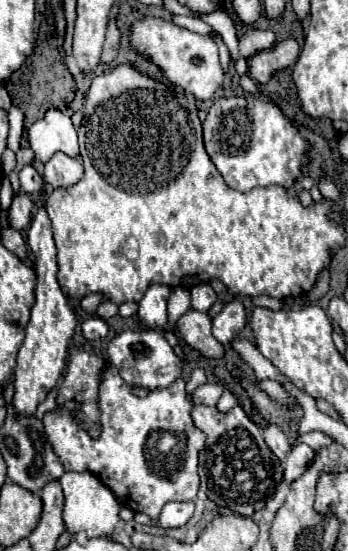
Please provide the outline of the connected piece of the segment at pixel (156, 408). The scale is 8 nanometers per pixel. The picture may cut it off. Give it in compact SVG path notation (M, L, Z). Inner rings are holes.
M110 365L106 369L106 373L104 373L104 381L100 383L100 413L102 413L100 415L100 423L102 423L102 435L100 435L100 439L88 437L88 433L84 433L80 429L80 425L76 425L70 419L70 415L66 415L70 409L76 407L76 403L68 403L66 405L66 411L50 411L50 413L46 413L42 423L44 423L46 437L48 437L48 441L50 441L52 449L54 449L54 453L56 453L56 457L60 459L60 463L64 465L66 471L76 471L76 473L90 471L92 475L96 475L104 485L108 485L116 493L118 501L124 507L130 507L132 511L142 511L142 513L146 513L150 517L158 517L160 511L162 511L162 507L168 501L194 501L196 499L196 493L198 493L198 485L200 485L200 477L198 477L198 453L200 453L200 449L206 443L206 433L192 423L190 403L198 403L198 395L194 395L192 399L188 399L186 391L184 391L182 379L176 379L166 389L150 391L148 395L138 397L122 381L120 373L116 373L116 369L112 369L112 365ZM156 429L164 429L164 431L172 431L172 433L186 435L186 453L183 451L181 459L180 456L175 454L169 453L169 455L163 455L157 451L156 443L163 430ZM169 463L176 463L171 471L169 471Z

